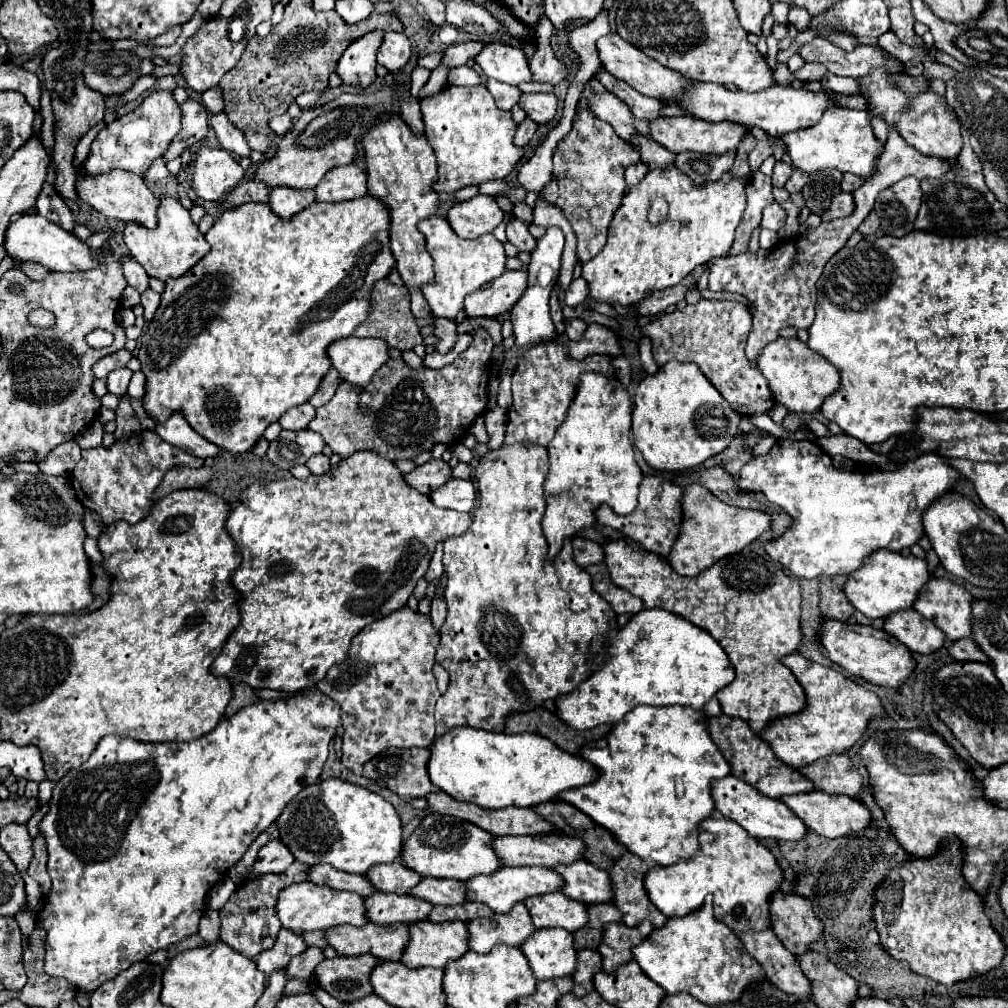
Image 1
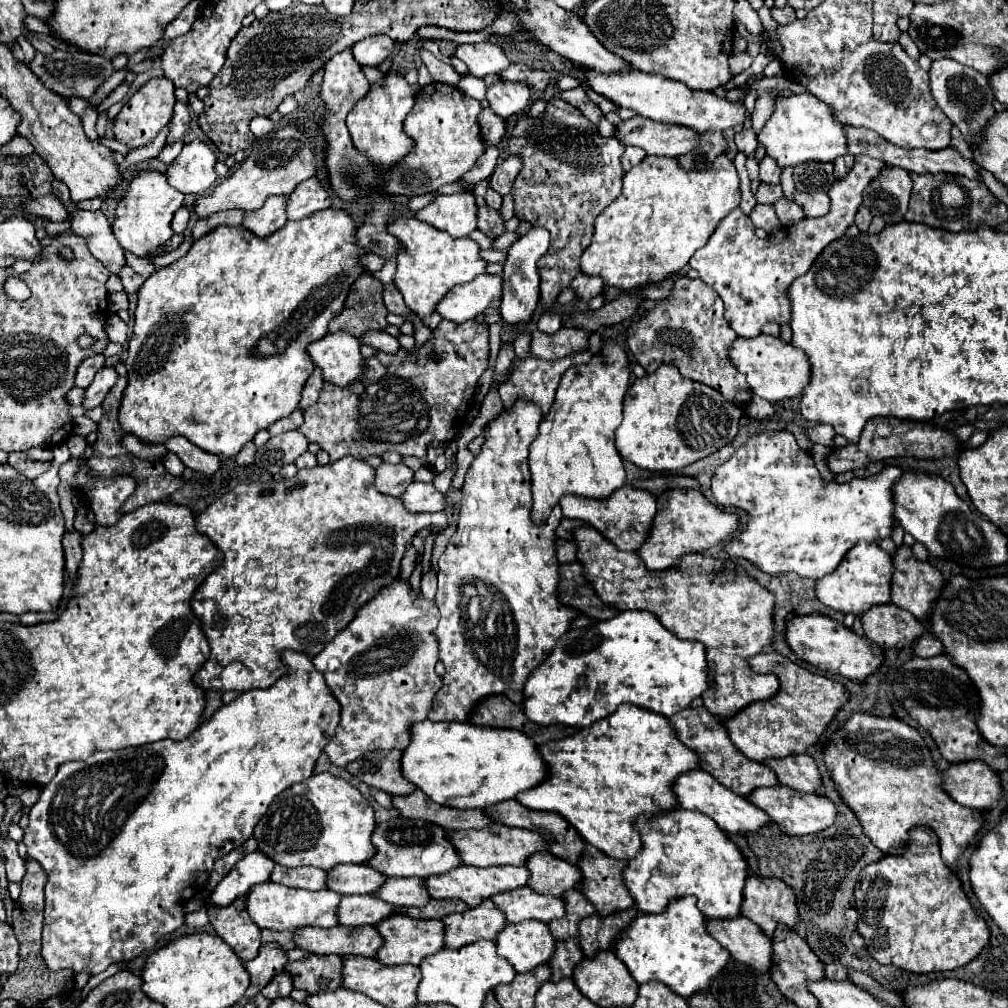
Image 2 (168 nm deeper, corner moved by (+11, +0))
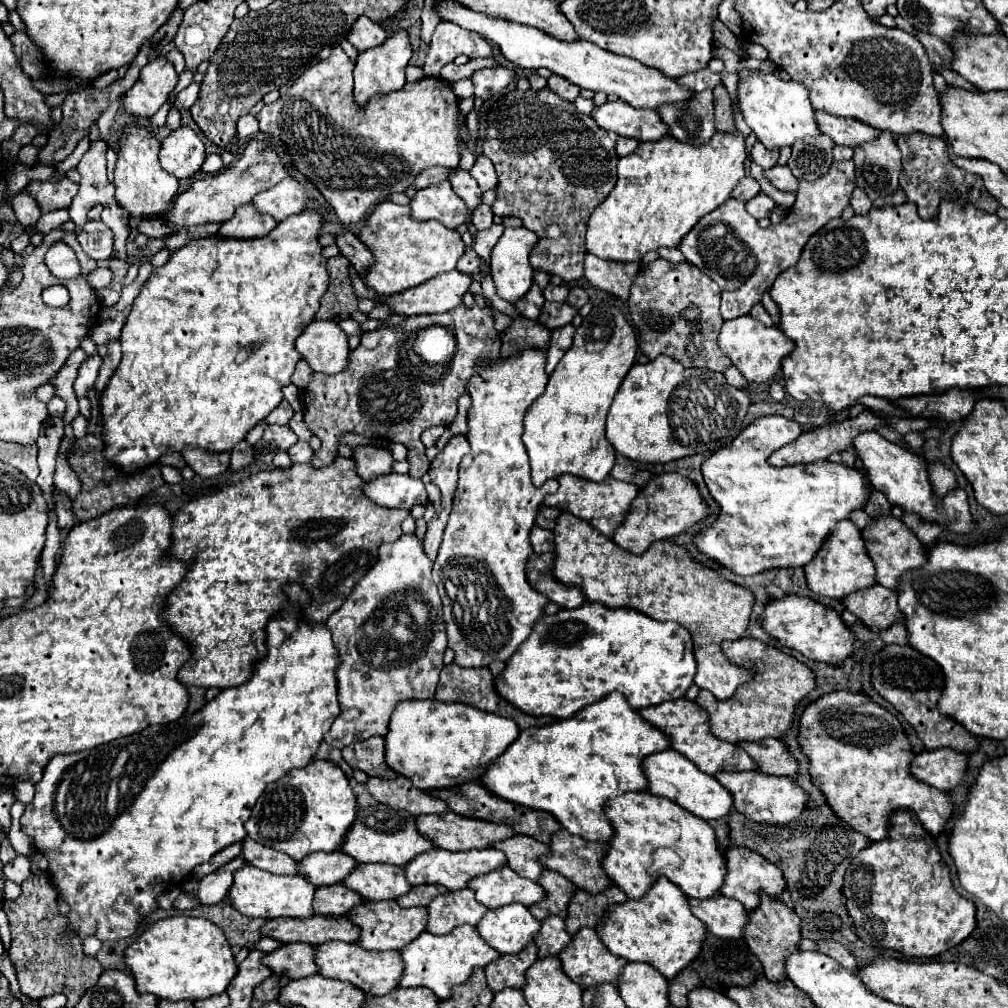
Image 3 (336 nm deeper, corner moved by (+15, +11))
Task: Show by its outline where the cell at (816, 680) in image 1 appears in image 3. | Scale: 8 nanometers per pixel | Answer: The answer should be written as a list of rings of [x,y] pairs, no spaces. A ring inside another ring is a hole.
[[[742,637],[736,641],[724,641],[722,653],[732,665],[744,667],[754,673],[754,677],[740,685],[738,691],[726,699],[718,701],[712,693],[702,691],[696,697],[696,705],[708,713],[708,723],[712,733],[728,743],[738,741],[760,741],[764,737],[782,737],[794,719],[796,705],[814,689],[814,673],[794,659],[792,655],[768,647],[752,637]]]

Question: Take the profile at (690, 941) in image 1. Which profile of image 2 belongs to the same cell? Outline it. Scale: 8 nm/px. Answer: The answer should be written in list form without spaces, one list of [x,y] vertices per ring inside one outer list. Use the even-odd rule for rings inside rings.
[[[692,896],[672,900],[662,914],[640,914],[630,928],[620,934],[614,954],[628,966],[632,978],[638,984],[656,980],[666,984],[682,998],[690,998],[696,992],[708,988],[730,960],[728,950],[724,950],[708,934],[706,918],[696,908],[696,898]]]

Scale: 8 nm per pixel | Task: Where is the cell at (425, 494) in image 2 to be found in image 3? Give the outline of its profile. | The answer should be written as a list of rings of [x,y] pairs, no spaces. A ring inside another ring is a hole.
[[[396,473],[380,475],[378,479],[368,481],[362,489],[372,503],[388,509],[410,509],[412,505],[422,505],[428,499],[424,483],[420,479]]]

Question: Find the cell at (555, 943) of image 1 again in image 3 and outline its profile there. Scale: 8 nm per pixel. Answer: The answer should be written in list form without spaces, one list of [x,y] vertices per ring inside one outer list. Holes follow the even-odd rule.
[[[520,903],[488,909],[476,925],[478,935],[502,955],[522,951],[534,939],[538,929],[540,921]]]

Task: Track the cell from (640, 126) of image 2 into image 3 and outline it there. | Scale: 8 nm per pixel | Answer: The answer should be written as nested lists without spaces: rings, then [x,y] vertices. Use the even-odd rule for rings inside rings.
[[[606,101],[592,109],[592,119],[604,131],[614,131],[622,137],[632,137],[636,141],[656,141],[668,135],[668,127],[660,121],[654,109],[638,109],[626,101]]]

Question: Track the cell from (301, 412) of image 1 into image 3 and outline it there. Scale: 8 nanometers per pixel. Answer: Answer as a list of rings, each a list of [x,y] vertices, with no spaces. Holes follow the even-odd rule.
[[[284,399],[284,401],[278,405],[278,409],[272,411],[272,413],[266,417],[266,423],[268,423],[268,425],[272,425],[272,423],[276,423],[276,425],[288,425],[288,421],[292,419],[292,415],[294,415],[294,411],[292,411],[290,403]]]

